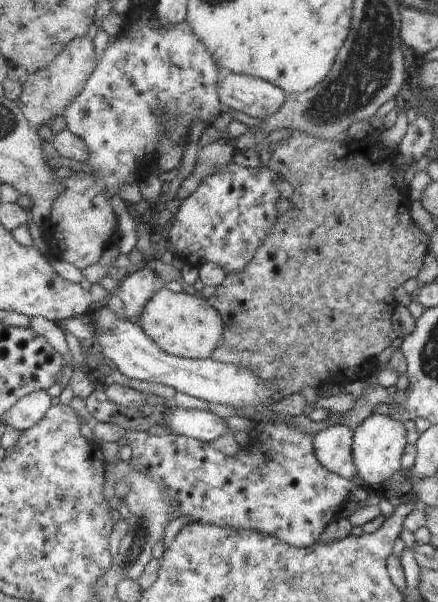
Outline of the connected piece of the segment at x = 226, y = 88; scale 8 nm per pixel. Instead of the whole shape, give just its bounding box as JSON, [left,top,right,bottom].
[218,71,287,120]

